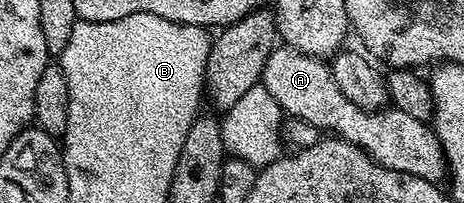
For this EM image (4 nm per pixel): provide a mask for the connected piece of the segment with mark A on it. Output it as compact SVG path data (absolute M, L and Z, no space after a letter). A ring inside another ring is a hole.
M277 46L265 62L261 83L265 90L269 90L269 94L273 94L273 98L277 98L279 107L288 117L296 116L315 128L324 128L327 131L324 133L334 134L338 139L348 140L353 146L364 148L378 164L389 170L413 174L417 178L432 182L442 181L442 176L444 179L448 175L447 155L443 152L441 142L435 137L435 129L430 123L412 118L394 106L378 112L367 112L361 106L353 106L353 102L349 102L349 98L345 98L345 94L337 90L337 82L333 82L330 67L318 56L301 54L295 48Z

